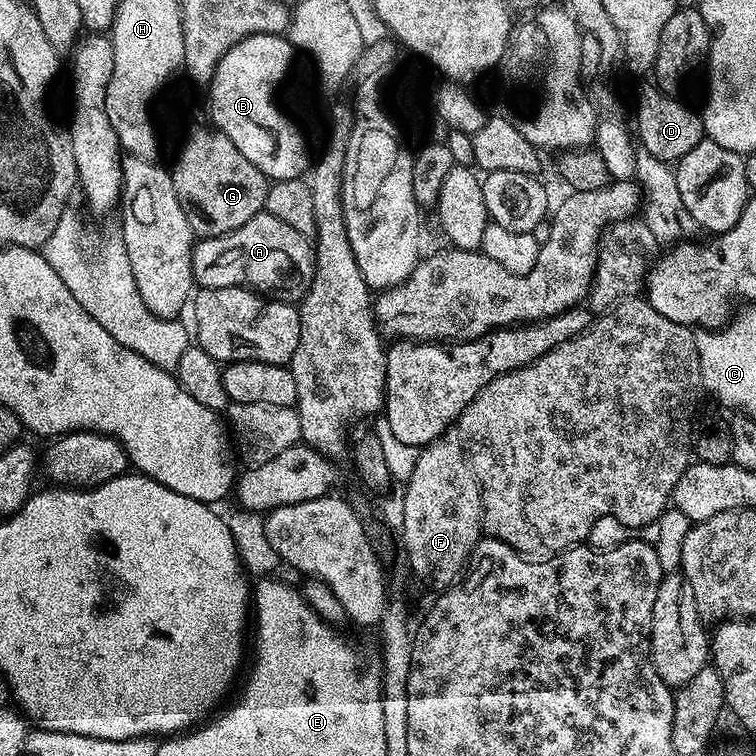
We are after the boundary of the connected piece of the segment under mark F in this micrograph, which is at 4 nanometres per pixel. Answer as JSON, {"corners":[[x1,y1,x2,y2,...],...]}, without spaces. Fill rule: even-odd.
{"corners":[[438,439,419,449,417,465,406,481,405,488,408,489,402,492,402,535,408,550,408,564,422,583,439,590,447,590,461,579,469,563,468,555,473,555,476,545,482,539,484,526,480,484,472,473,472,467,468,465,461,441,448,439]]}

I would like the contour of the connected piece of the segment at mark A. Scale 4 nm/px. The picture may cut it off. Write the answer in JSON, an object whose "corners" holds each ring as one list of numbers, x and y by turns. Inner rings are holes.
{"corners":[[267,210,259,212,246,226,233,232,212,234,192,250,192,275,200,288,247,286,288,302,303,301,316,273,316,249,294,226,286,226]]}

